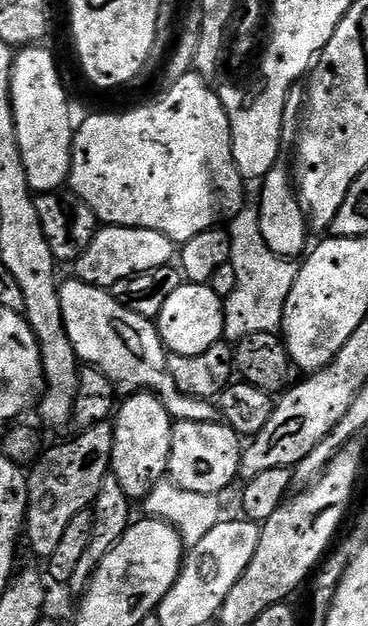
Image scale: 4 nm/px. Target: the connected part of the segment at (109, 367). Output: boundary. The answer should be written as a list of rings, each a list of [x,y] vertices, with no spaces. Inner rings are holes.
[[[75,277],[60,283],[60,304],[64,328],[70,337],[70,345],[74,345],[77,359],[81,364],[97,367],[121,396],[150,391],[160,396],[162,405],[166,405],[173,420],[217,422],[218,407],[215,402],[182,393],[174,377],[170,377],[167,371],[169,352],[160,340],[160,332],[153,320],[138,317],[138,313],[130,313],[130,309],[118,305],[111,290],[95,287]]]

